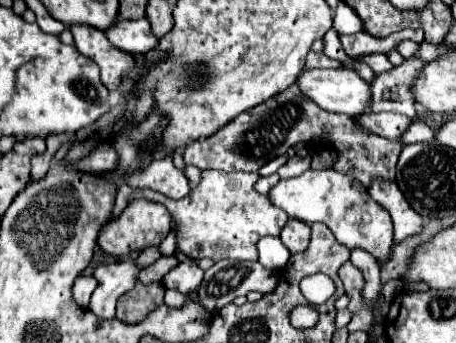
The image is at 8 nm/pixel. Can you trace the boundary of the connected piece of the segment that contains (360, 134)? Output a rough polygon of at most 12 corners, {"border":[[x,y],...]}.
{"border":[[297,81],[189,143],[187,165],[259,171],[333,147],[335,171],[395,181],[403,145],[303,97]]}

